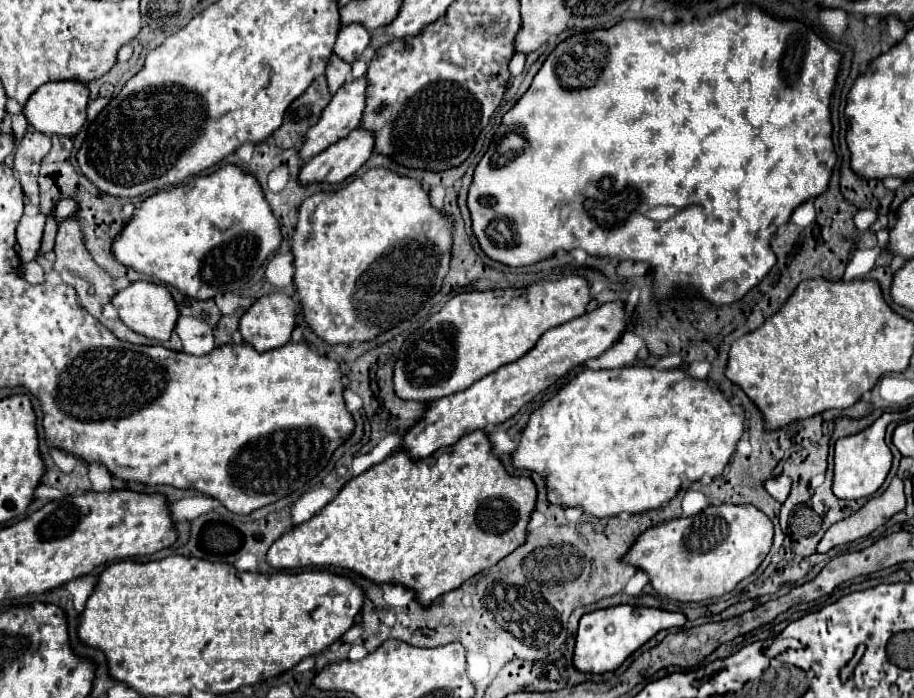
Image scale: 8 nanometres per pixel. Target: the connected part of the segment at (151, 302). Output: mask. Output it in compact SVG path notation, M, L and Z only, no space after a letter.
M151 281L131 283L127 289L119 291L113 297L113 305L119 311L121 321L129 329L133 329L135 333L141 333L149 339L155 339L155 341L169 341L169 337L177 325L177 319L179 319L179 307L177 307L173 295L169 293L169 289L163 285L151 283Z

